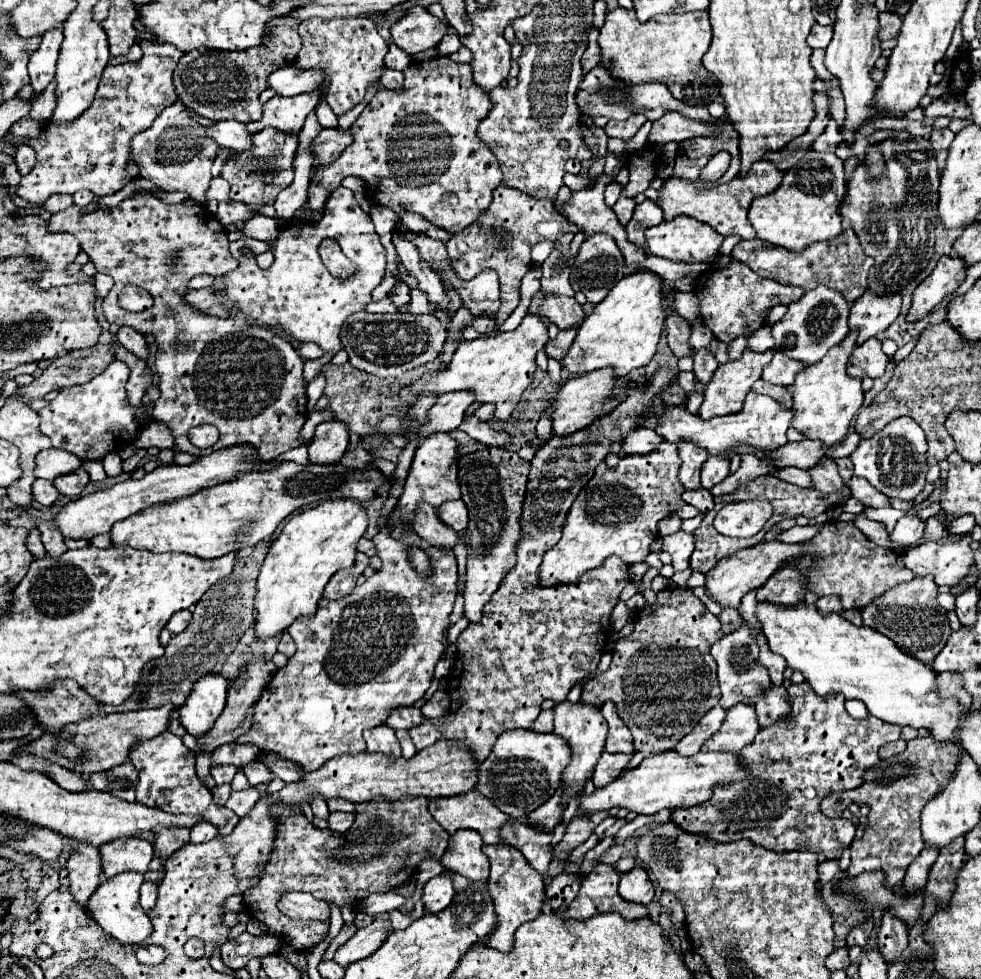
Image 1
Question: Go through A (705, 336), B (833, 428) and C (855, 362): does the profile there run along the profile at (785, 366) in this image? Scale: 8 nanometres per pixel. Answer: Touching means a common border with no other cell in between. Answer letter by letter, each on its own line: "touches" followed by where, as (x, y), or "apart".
A: apart
B: touches (795, 375)
C: apart

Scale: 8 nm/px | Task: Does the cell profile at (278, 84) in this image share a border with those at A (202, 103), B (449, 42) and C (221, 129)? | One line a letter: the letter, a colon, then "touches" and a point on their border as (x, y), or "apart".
A: touches (274, 71)
B: apart
C: apart

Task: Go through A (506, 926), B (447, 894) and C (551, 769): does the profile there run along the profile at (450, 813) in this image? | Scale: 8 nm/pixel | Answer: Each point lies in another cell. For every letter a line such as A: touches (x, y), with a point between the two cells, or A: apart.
A: touches (492, 843)
B: apart
C: touches (492, 802)

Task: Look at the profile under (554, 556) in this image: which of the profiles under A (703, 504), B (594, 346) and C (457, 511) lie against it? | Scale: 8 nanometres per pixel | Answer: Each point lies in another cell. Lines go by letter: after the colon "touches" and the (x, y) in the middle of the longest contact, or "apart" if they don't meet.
A: touches (681, 497)
B: apart
C: apart

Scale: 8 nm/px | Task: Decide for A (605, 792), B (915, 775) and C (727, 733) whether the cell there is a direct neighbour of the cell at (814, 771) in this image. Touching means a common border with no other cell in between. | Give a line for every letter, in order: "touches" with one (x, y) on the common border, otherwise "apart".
A: touches (730, 781)
B: touches (845, 790)
C: touches (750, 743)

